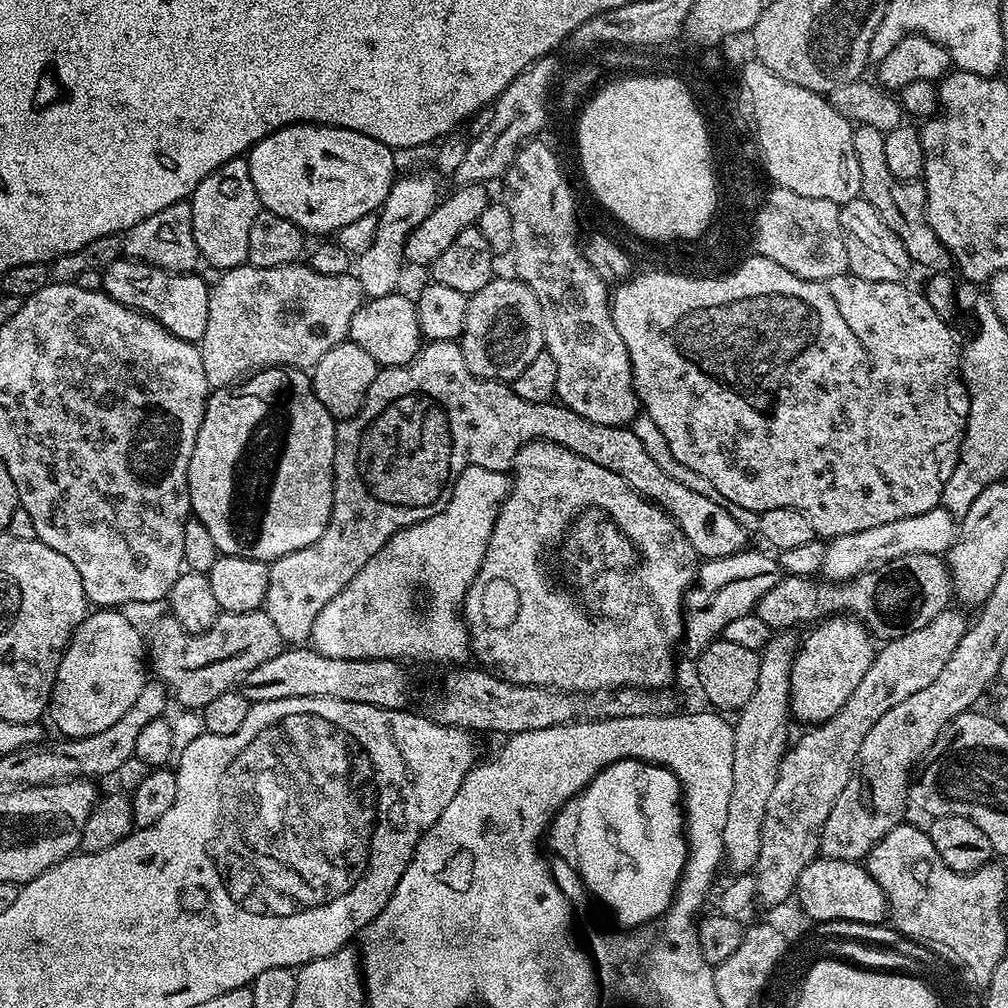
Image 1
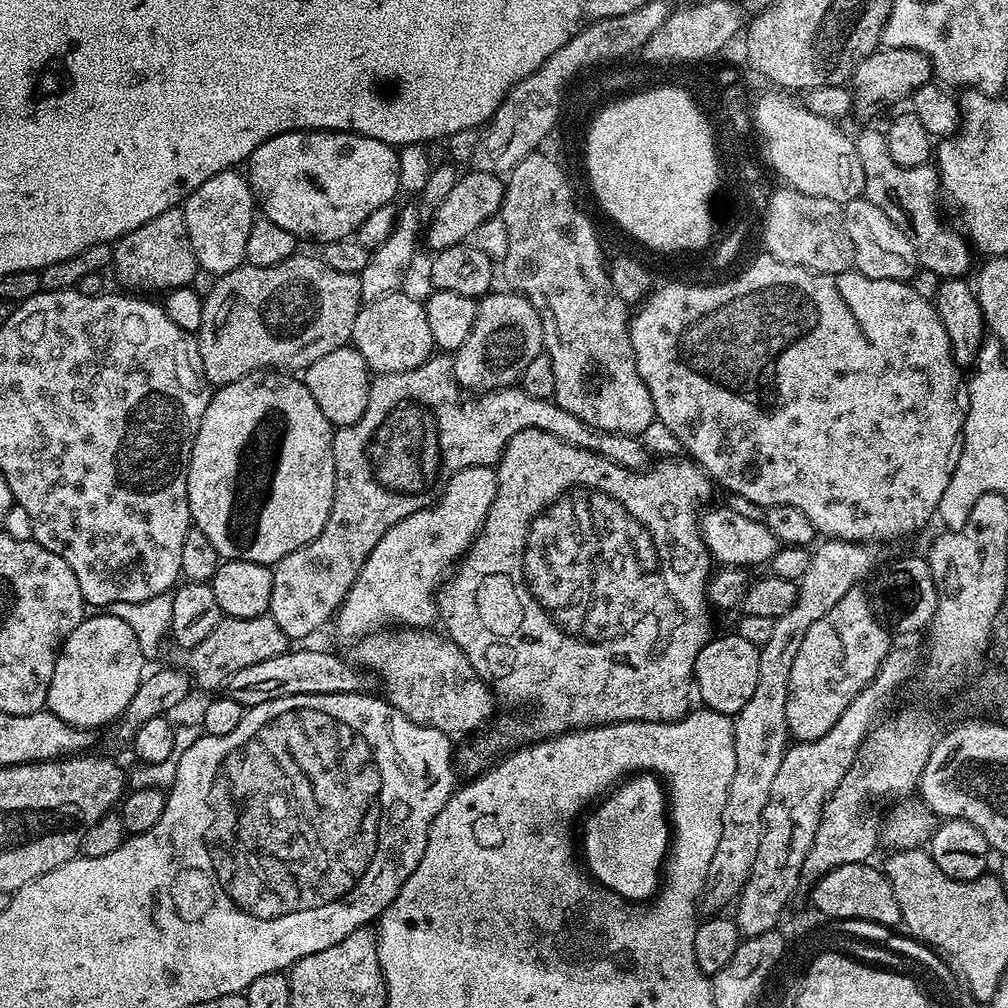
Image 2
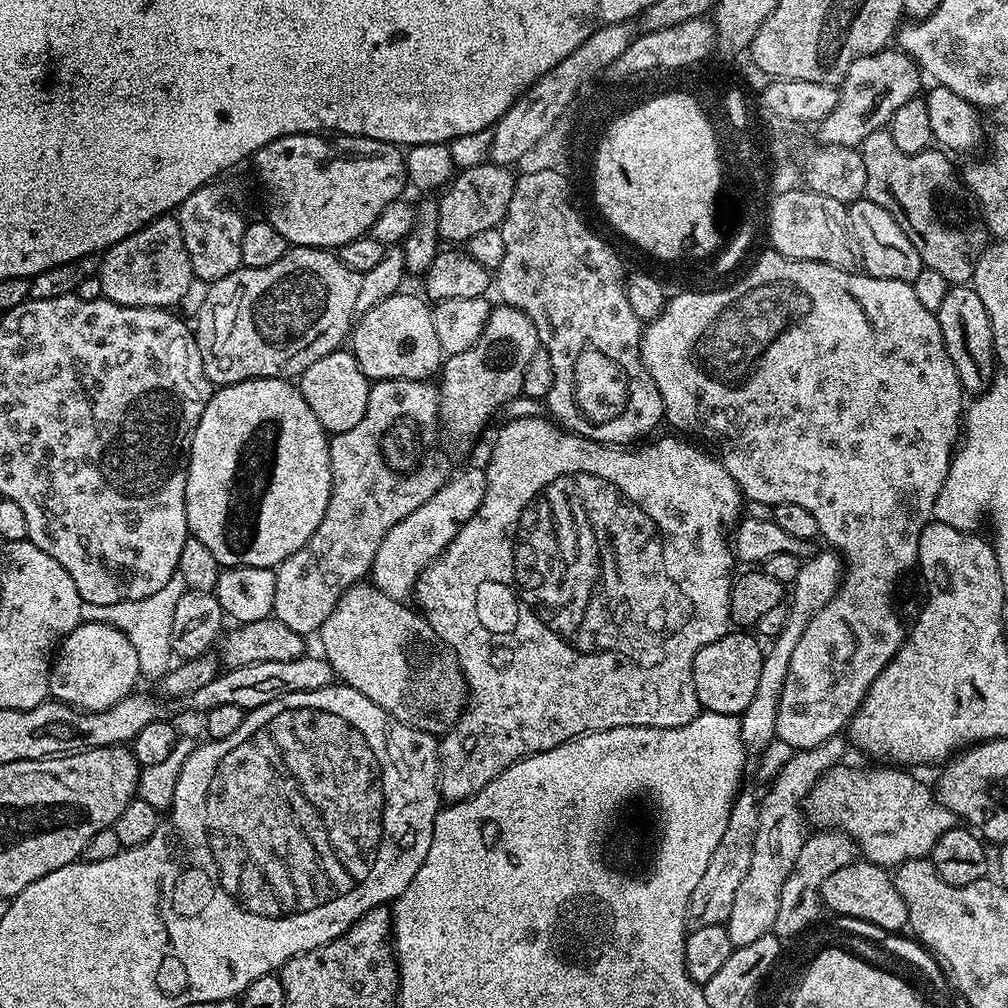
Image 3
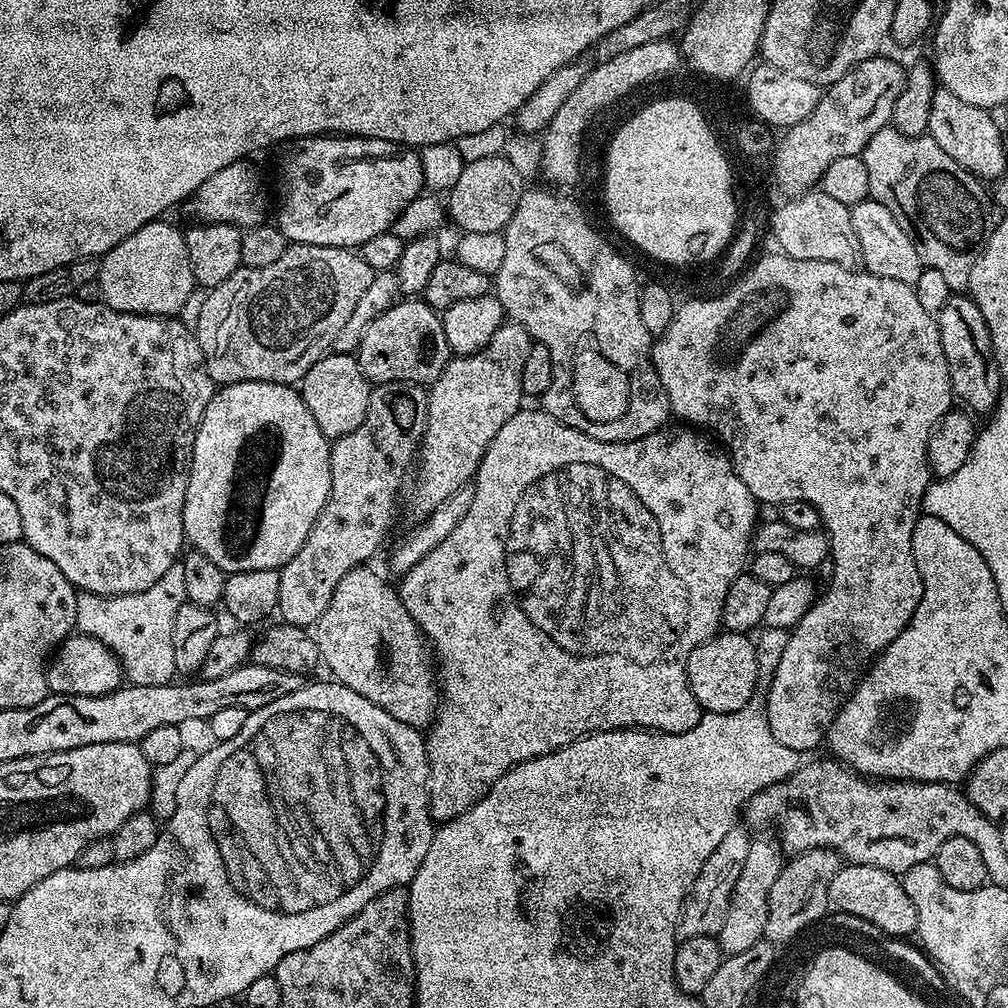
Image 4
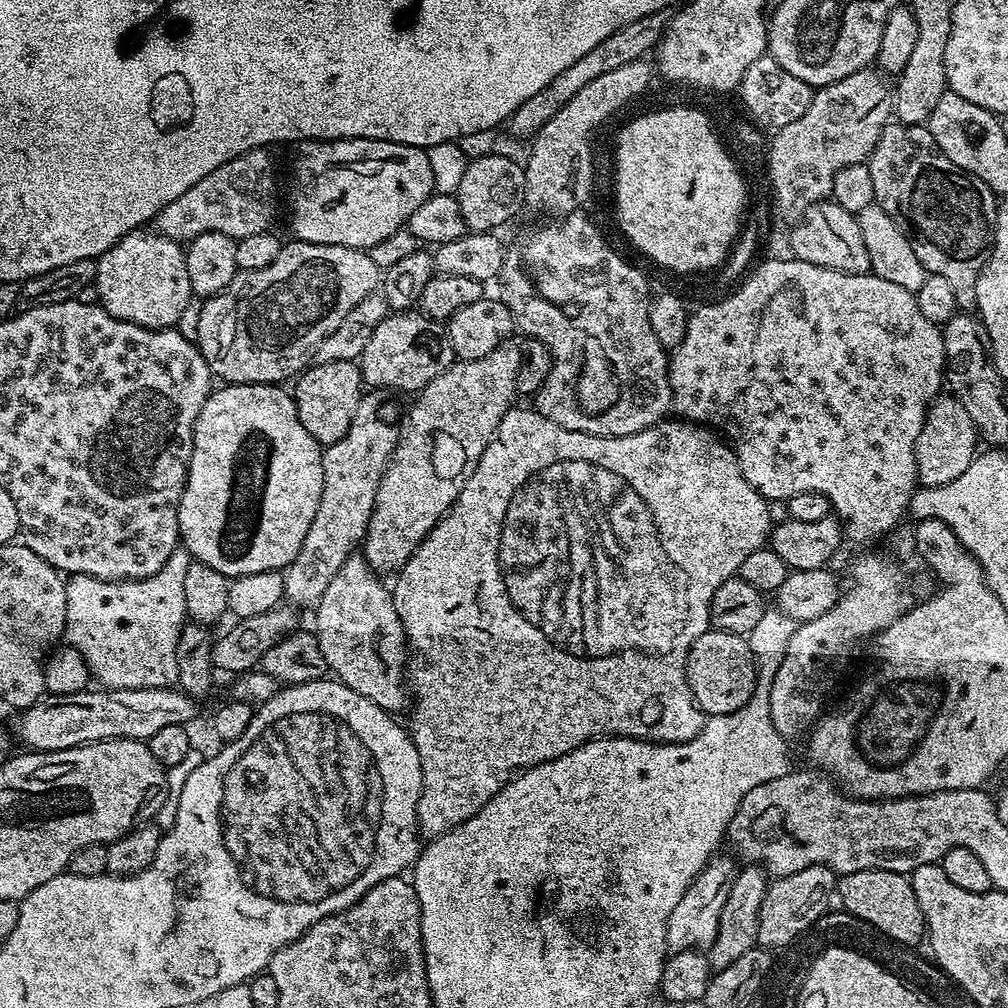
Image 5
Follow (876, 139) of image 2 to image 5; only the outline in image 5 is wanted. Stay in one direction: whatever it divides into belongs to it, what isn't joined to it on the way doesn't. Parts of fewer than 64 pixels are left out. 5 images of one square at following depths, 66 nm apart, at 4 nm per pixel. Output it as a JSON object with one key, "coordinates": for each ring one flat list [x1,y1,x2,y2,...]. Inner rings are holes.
{"coordinates":[[890,122,882,130,872,155,866,161,870,170,870,182,874,190,874,201,897,224,907,236,918,262,922,262,925,273,946,278,953,301,961,309,968,310,976,300,976,283,981,283,985,264,994,239,994,221,998,207,998,196,982,178,974,178,963,172,938,146,928,127,922,124]]}

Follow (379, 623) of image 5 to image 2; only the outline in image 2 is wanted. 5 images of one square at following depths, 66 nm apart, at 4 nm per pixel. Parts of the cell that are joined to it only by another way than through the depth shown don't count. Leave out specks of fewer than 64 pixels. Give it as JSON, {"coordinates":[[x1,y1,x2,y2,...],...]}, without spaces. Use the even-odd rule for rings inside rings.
{"coordinates":[[373,632,371,636,355,641,353,648,356,649,350,656,363,671,375,677,379,687,380,684,384,687,383,699,410,718,410,722,459,738,463,732,472,734,483,729,493,719,498,700,487,682,476,673,474,666,470,666,466,654,462,654,458,645,447,635,438,636,435,632]]}

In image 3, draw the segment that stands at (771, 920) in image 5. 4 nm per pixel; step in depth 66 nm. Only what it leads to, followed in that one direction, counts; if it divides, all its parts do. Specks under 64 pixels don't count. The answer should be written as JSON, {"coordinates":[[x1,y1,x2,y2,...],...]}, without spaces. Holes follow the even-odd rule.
{"coordinates":[[816,830,805,839,802,854,798,854,798,862,794,862,794,870,790,878,786,878,786,886,782,886,782,894,778,902,775,935,781,938,796,936,803,928,808,928,822,913,820,891,822,882,834,874,834,870,842,870,842,866,853,863,857,859,858,849,852,837,839,830]]}

